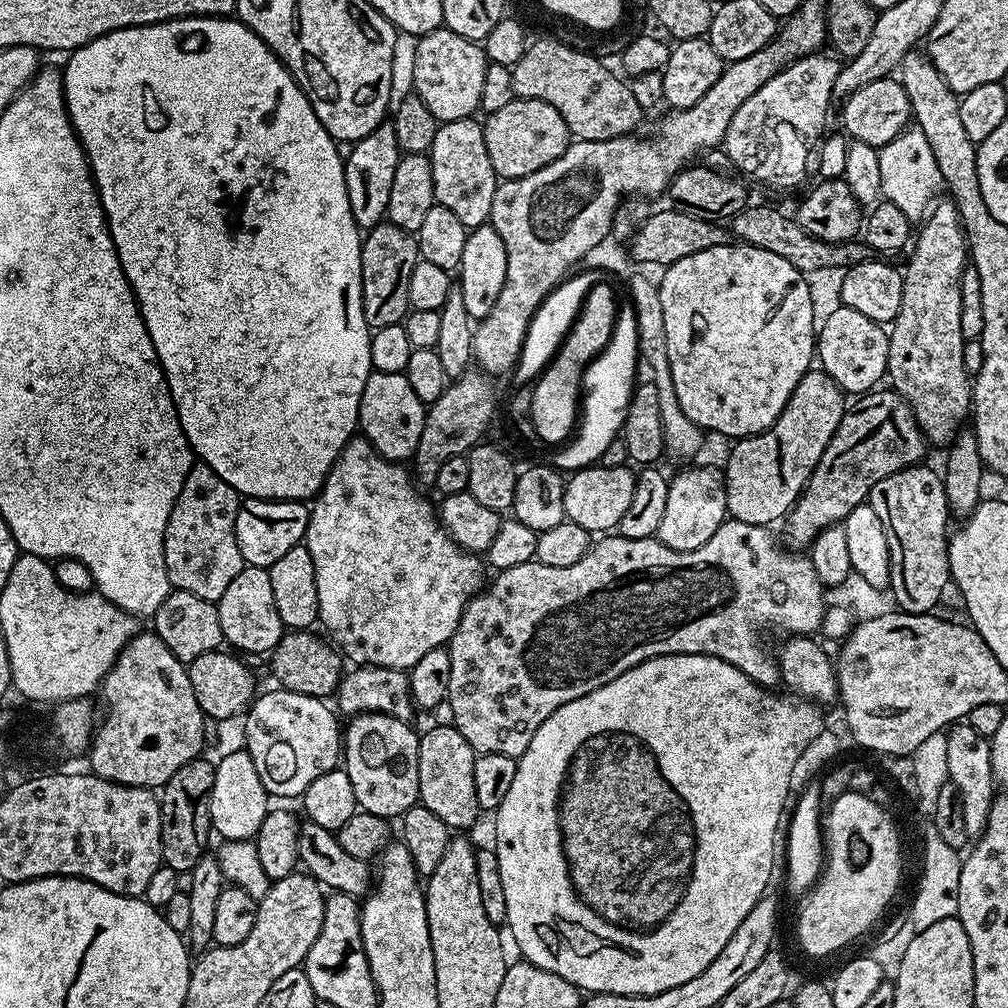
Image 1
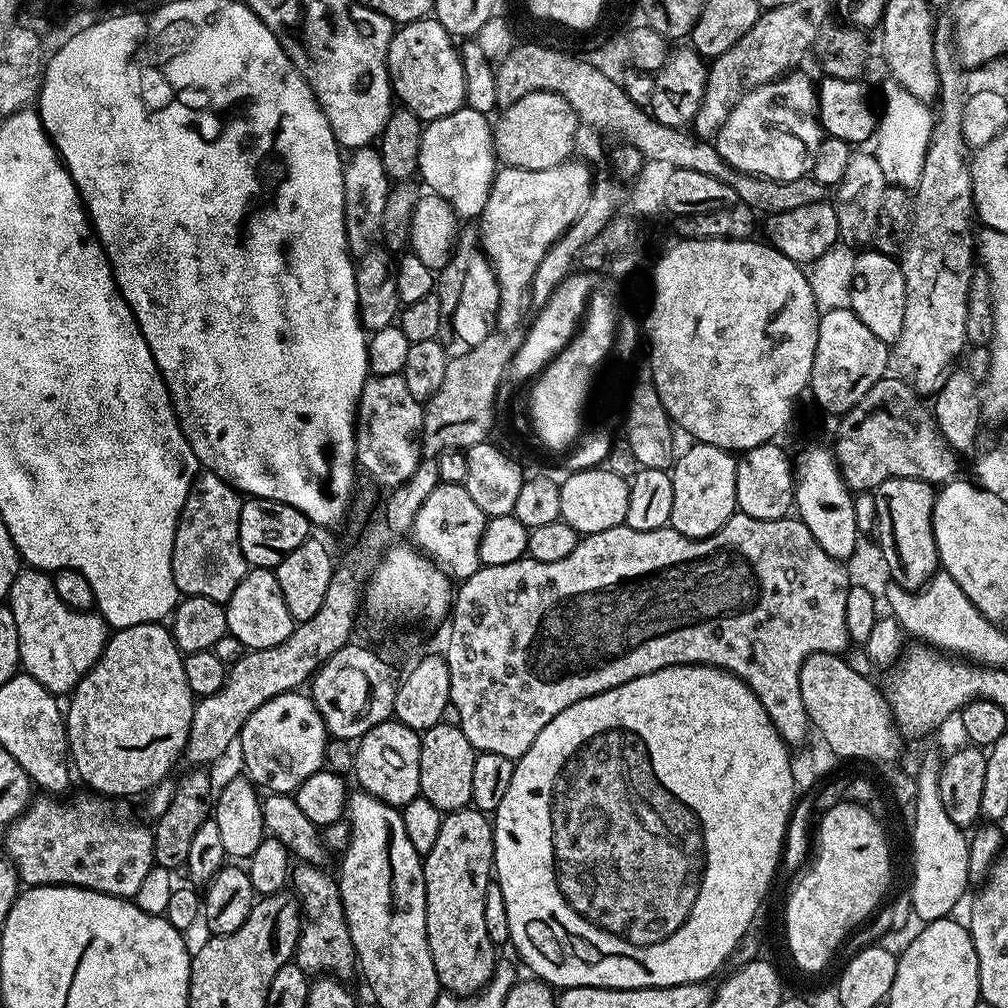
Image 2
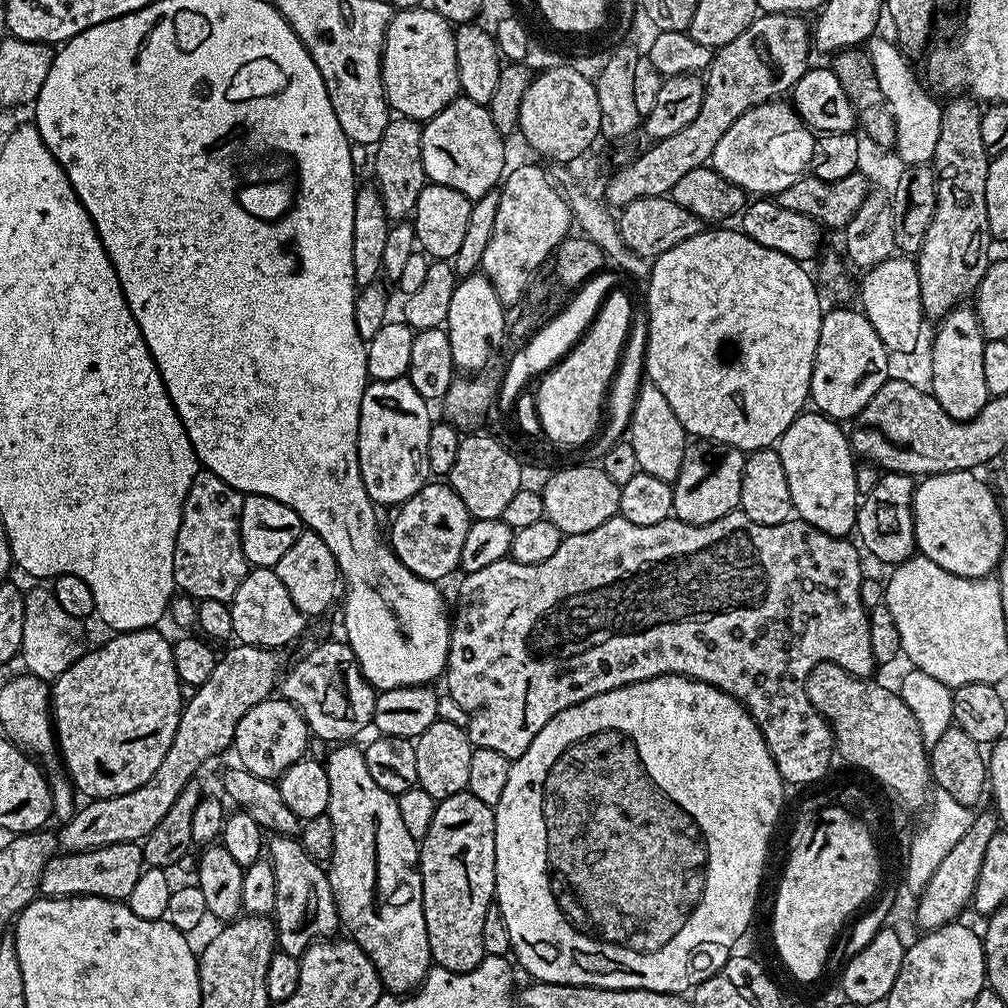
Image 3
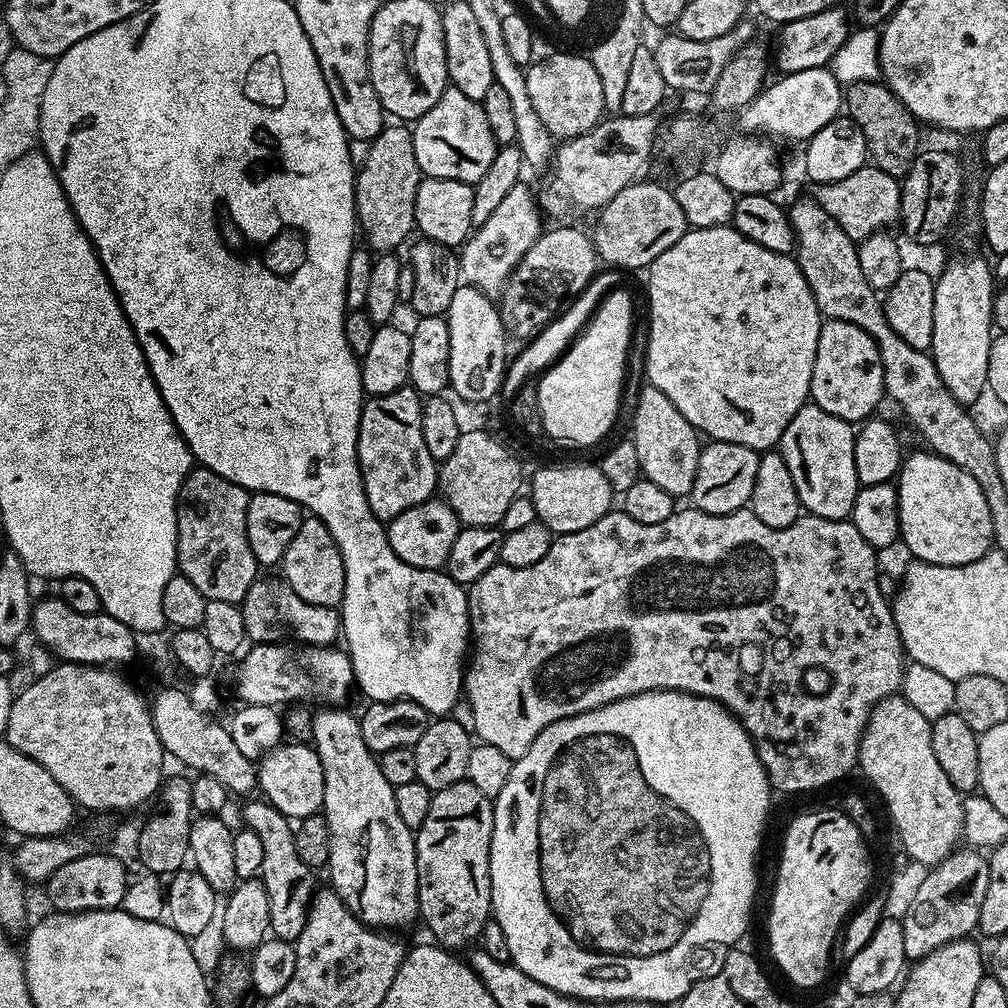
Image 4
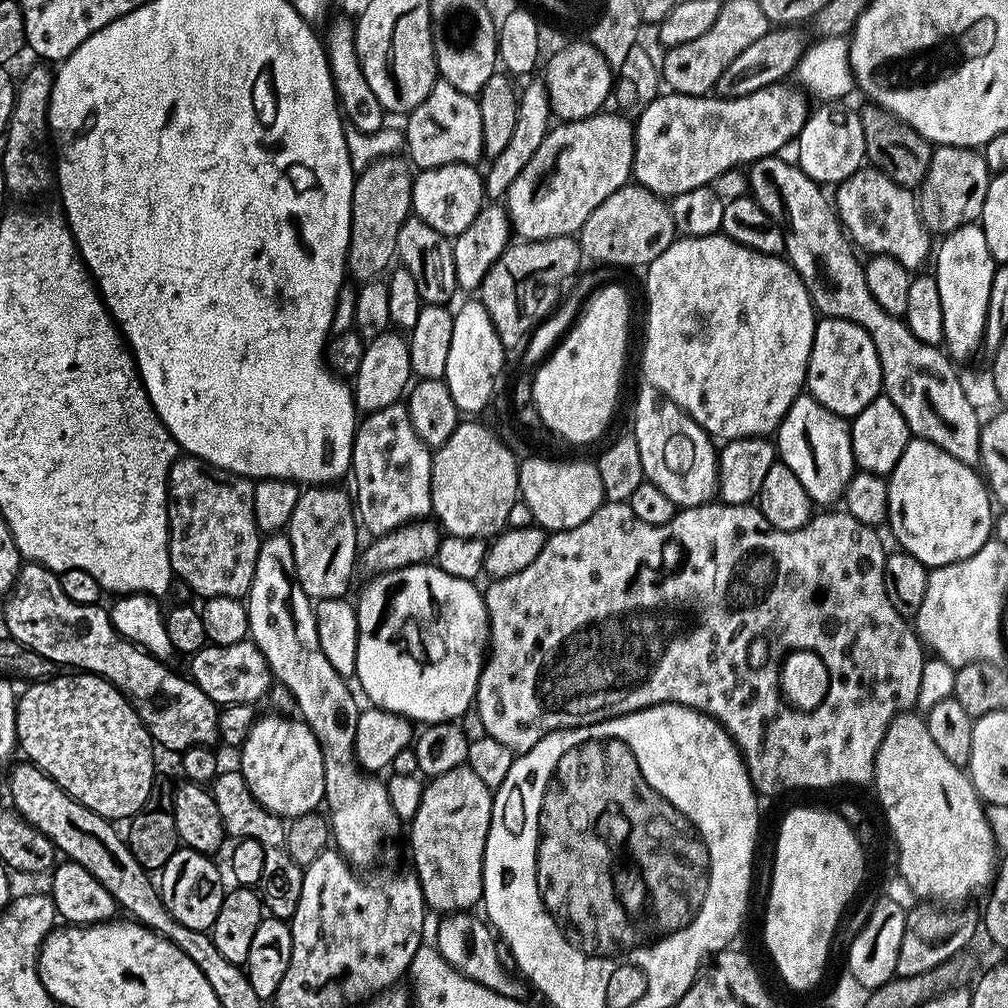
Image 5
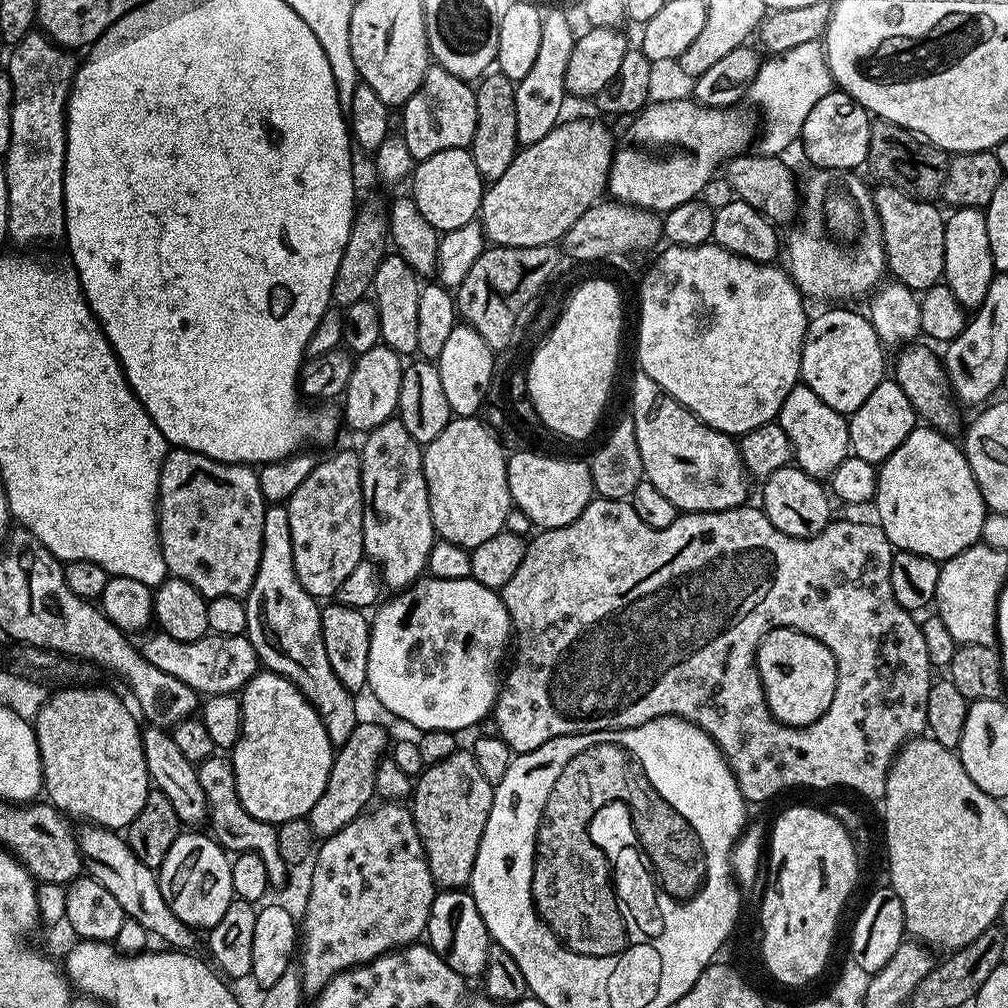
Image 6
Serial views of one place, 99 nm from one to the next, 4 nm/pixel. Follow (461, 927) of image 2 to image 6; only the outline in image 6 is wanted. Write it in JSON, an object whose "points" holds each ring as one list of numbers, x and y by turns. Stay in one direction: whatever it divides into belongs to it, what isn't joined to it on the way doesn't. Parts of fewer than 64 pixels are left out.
{"points":[[458,750,420,773,410,797,412,817,422,838,430,874,441,889,463,889,471,881,474,858,486,830,486,818,492,809,494,785,478,770,471,751]]}

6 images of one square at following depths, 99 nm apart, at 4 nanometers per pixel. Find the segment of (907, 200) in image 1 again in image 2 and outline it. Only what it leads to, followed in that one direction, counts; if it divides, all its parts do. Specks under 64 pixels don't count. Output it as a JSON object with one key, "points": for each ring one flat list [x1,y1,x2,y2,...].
{"points":[[888,78,884,84,884,112,878,118,874,133,874,155,882,174,886,174,889,185,900,190,915,189,926,166,928,143,932,137,934,112,925,101,920,100,900,81]]}

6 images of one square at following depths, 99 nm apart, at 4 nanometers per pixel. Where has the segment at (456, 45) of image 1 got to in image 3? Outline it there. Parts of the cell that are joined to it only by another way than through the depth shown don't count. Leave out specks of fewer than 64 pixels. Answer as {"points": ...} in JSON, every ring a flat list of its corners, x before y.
{"points":[[431,6,405,8,393,15,380,52,380,73,384,97,397,117,427,122,433,120,451,100,457,99,460,83,454,54,455,37,453,25]]}

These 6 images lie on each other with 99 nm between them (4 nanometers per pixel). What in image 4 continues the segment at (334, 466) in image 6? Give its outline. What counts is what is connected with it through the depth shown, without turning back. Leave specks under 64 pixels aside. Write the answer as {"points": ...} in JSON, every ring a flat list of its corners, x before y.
{"points":[[305,518,298,534,294,534,294,542,286,550,282,561,284,568,283,583,292,587,294,594,302,598,302,602,310,602,314,606,336,608,344,601,346,574,342,554,330,534,330,530,318,519]]}

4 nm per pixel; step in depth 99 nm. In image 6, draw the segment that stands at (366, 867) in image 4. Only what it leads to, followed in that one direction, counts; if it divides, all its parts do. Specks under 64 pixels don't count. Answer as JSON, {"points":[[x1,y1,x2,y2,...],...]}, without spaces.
{"points":[[285,503,267,505,259,567,244,601,247,614,246,635,254,646,261,665,267,671,294,682,303,696,318,710,326,726,326,734,330,734,332,745,344,744,358,723,354,702,356,698,348,688,342,686,330,665,321,630,322,610,317,606,317,599,297,581,293,535,290,534,289,510]]}

